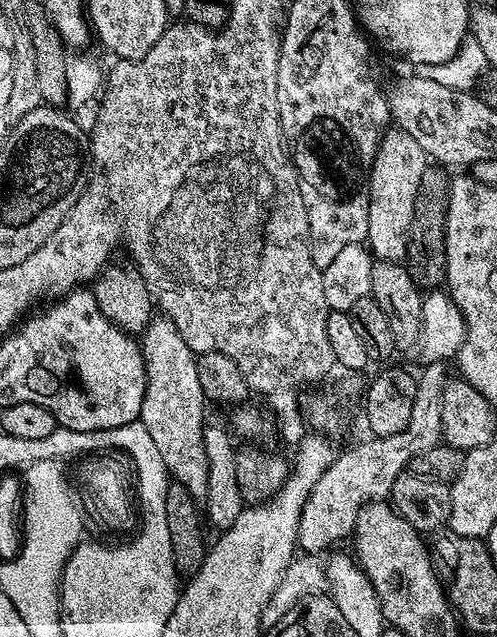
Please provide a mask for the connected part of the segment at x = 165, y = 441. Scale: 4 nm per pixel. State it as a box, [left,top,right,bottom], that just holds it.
[141,315,208,499]

